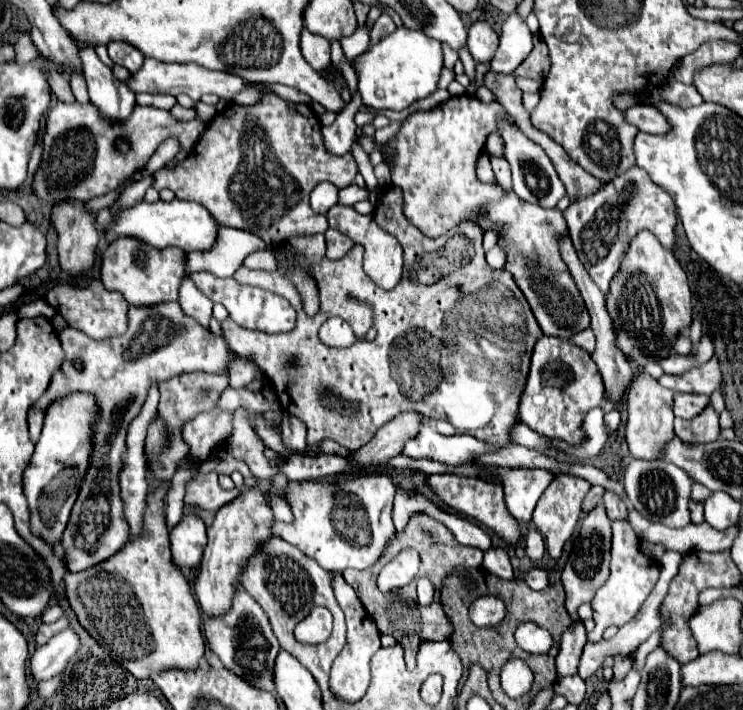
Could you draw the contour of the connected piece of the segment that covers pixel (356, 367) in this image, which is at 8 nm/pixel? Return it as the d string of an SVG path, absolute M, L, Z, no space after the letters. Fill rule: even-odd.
M397 186L381 190L381 202L375 206L373 218L379 224L379 228L383 228L385 232L389 232L399 240L405 254L403 276L393 290L377 288L363 272L363 248L359 244L355 244L343 258L327 260L323 234L292 238L282 246L276 247L278 266L275 272L251 270L247 266L241 266L233 278L241 284L259 286L263 290L271 290L287 298L297 312L295 328L283 334L267 334L259 330L247 330L243 326L237 326L231 318L227 318L221 322L225 340L241 356L251 356L257 360L257 364L271 380L283 410L295 414L307 424L309 444L331 438L337 444L345 446L347 450L359 450L363 444L367 444L367 440L371 440L371 436L375 436L375 432L385 422L393 420L397 414L407 410L421 412L425 418L431 420L447 420L459 434L471 434L491 444L507 444L509 428L517 422L517 406L529 370L529 356L533 354L535 342L543 336L529 304L525 302L525 296L521 294L519 286L515 284L509 272L505 270L493 272L487 266L485 250L483 250L483 230L479 228L479 224L463 220L459 228L451 228L447 234L439 238L423 236L423 232L417 232L417 228L411 226L409 220L403 216L403 196L401 196L401 188ZM287 248L291 248L297 254L297 263L305 268L314 280L317 280L321 310L315 318L309 318L303 312L299 292L283 276L285 270L283 260ZM477 284L479 286L489 284L491 292L487 290L487 300L475 298L479 296L479 292L483 292L481 288L477 290ZM333 316L339 316L351 324L357 336L357 342L351 348L331 348L319 340L317 336L319 326ZM291 356L297 358L297 366L293 368L287 366L287 360ZM283 392L289 404L283 402ZM325 396L341 398L341 402L349 406L347 414L321 408L321 400Z

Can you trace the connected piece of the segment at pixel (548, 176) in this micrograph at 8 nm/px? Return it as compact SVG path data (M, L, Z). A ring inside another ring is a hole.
M499 118L499 136L505 144L505 160L511 164L511 172L513 172L513 192L527 202L539 204L543 208L555 208L557 202L563 198L565 194L565 186L559 180L549 156L545 154L545 150L535 144L533 140L529 140L527 136L523 136L523 132L519 128L515 128L513 124L507 124L507 120Z

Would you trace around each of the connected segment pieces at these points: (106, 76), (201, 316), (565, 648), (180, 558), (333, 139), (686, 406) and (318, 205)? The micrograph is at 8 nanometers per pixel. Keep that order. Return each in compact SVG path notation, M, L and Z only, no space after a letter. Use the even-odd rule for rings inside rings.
M91 46L81 48L83 74L89 88L91 104L97 112L109 122L123 122L129 118L129 112L135 106L135 94L127 88L125 82L117 80L109 66L105 66Z
M189 278L181 284L179 304L181 304L181 308L185 310L185 314L189 314L189 316L195 318L199 324L203 324L204 328L210 330L209 318L211 318L213 302L211 302L207 296L203 296L203 292L199 292Z
M575 621L572 630L566 630L561 638L555 670L557 676L575 676L583 646L587 643L587 632L582 621Z
M187 512L181 522L171 530L171 554L173 554L173 564L177 568L187 568L191 572L199 570L201 558L203 558L203 548L207 544L207 534L205 534L205 524L203 520Z
M359 94L353 96L353 100L337 114L337 120L331 126L323 126L323 146L327 148L327 152L331 152L333 156L343 156L351 150L351 144L357 140L355 134L355 114L361 108L361 100Z
M679 392L675 394L675 404L673 404L673 412L677 418L693 418L697 416L705 406L709 404L709 396L703 394L685 394Z
M321 182L311 192L311 208L317 214L327 214L327 210L337 202L339 202L339 188L335 188L335 184L331 182Z

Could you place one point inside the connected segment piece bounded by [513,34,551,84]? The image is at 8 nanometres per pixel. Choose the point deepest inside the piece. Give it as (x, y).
(536, 65)

